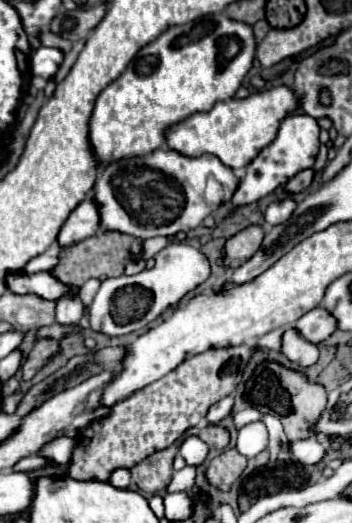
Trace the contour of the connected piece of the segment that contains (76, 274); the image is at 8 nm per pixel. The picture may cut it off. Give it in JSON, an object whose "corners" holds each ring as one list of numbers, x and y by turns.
{"corners":[[102,230,78,244,72,244,68,248,62,248,58,258,66,258,62,266,58,266,58,278,62,284,72,286,70,296,76,296,80,286,90,280,90,278,100,278,100,276,122,276,124,268,128,262,136,260,142,256,142,246,134,236,128,234,114,234,114,230]]}

